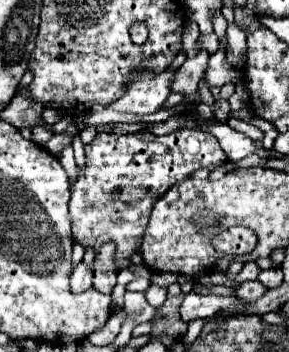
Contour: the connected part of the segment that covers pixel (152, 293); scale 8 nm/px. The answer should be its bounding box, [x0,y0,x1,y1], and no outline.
[145,283,167,307]

